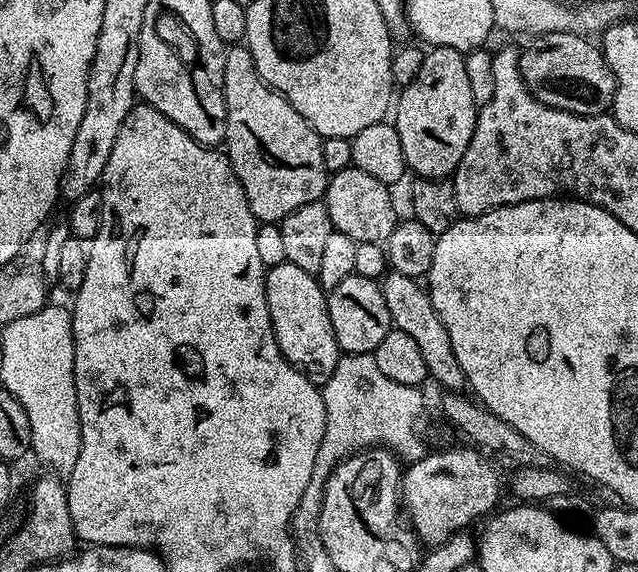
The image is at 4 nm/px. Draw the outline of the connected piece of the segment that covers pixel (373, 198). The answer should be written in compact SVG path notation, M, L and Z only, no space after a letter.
M356 167L334 172L327 180L325 196L332 228L345 233L345 237L353 237L355 243L386 244L397 222L391 191L388 184L377 181L377 177L369 177L369 173L361 173Z

